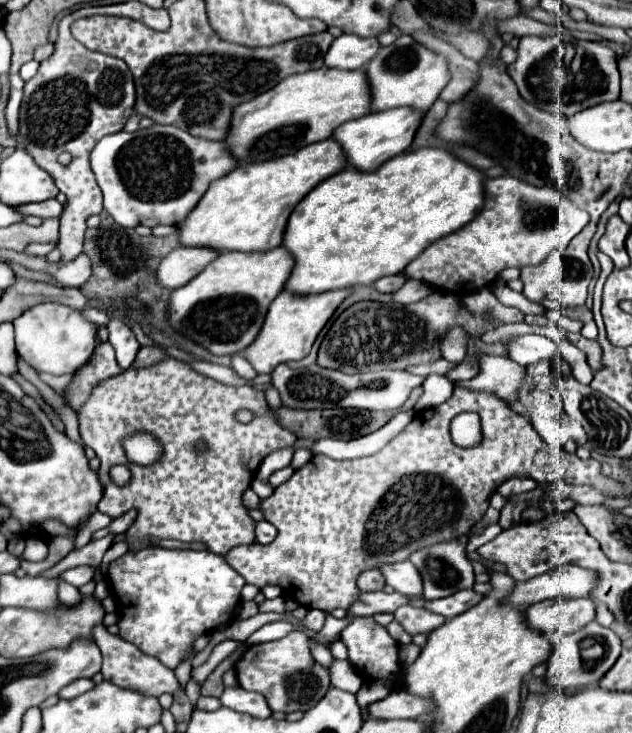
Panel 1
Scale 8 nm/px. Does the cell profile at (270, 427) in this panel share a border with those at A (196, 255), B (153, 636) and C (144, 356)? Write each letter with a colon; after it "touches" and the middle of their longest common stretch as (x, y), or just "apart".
A: apart
B: touches (142, 548)
C: touches (150, 364)

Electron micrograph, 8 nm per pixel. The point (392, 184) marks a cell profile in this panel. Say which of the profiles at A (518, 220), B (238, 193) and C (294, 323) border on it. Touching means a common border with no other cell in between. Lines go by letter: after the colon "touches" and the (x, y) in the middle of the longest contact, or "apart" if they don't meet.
A: touches (453, 231)
B: touches (303, 197)
C: touches (315, 293)

